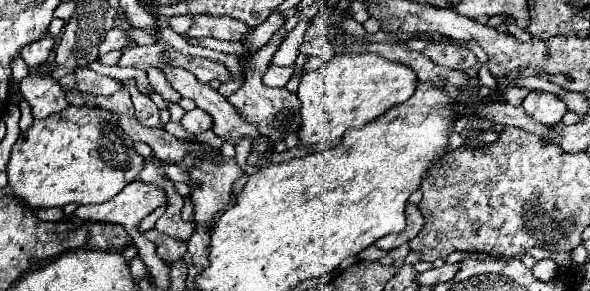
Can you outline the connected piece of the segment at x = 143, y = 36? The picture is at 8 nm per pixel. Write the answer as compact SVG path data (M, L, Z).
M131 29L129 37L133 39L135 45L153 45L155 43L153 35L149 31L145 31L145 29Z

